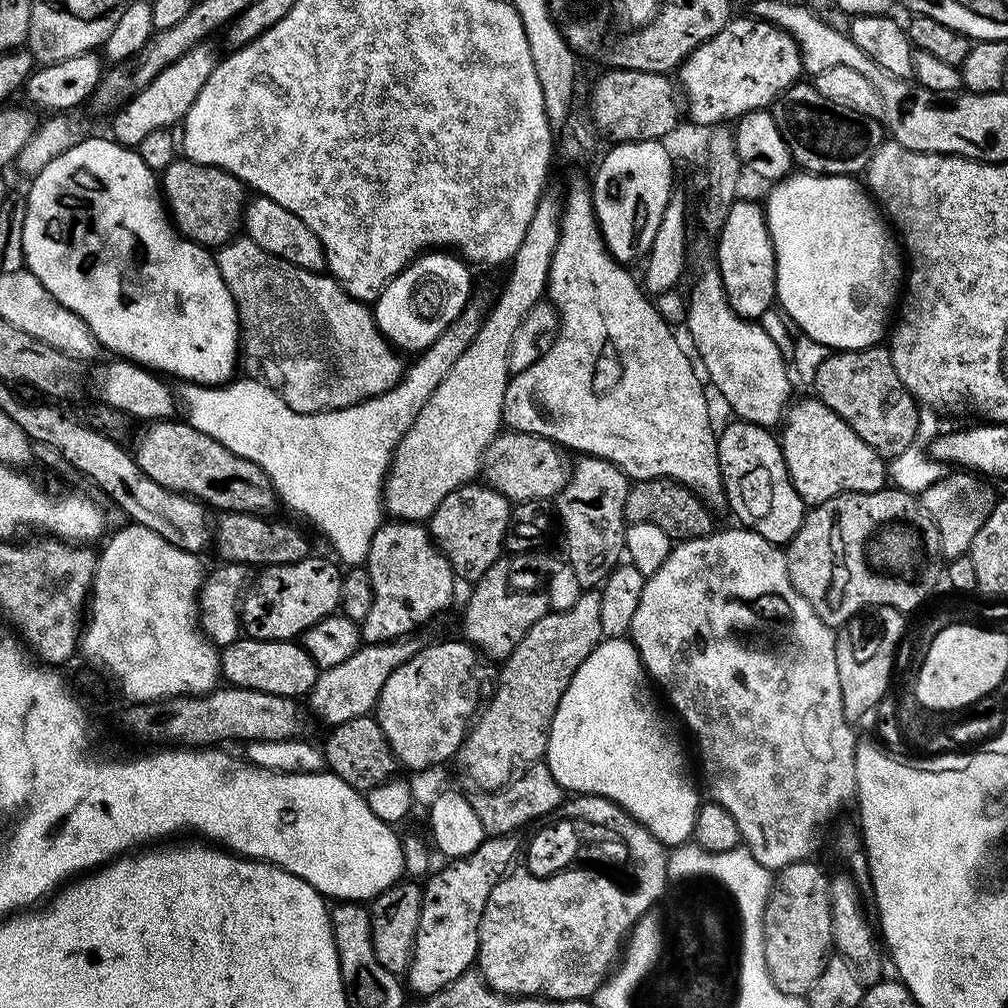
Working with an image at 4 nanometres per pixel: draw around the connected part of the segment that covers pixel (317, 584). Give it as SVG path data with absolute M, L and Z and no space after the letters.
M316 554L293 564L269 564L255 573L239 603L243 631L253 640L291 640L303 637L314 622L339 609L342 568Z

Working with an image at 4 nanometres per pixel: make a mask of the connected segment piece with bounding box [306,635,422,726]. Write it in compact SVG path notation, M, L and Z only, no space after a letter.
M411 635L386 640L382 644L365 643L357 652L350 654L346 662L338 662L338 666L323 669L306 697L307 703L312 703L313 714L327 726L369 715L382 694L382 686L386 686L386 678L390 678L398 666L410 662L410 658L414 658L414 654L420 651L422 644L416 639L415 635Z

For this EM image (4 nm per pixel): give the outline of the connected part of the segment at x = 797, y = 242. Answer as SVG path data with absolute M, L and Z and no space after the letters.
M796 175L775 181L766 203L768 233L776 255L779 307L793 325L796 323L814 343L825 344L828 350L879 345L883 336L885 339L906 276L901 245L877 201L859 179Z

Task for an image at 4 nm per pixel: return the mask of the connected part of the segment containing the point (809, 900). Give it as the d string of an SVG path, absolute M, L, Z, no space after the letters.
M811 859L799 860L779 869L772 882L772 894L764 911L764 953L766 970L774 986L788 995L807 997L808 991L818 982L818 974L826 966L834 948L834 925L830 914L830 876L824 873Z

